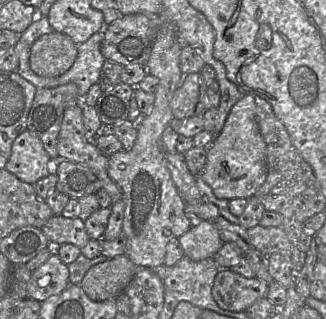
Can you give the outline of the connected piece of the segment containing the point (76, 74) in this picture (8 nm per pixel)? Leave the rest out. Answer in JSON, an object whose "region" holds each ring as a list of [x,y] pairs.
{"region":[[[102,29],[93,34],[87,41],[79,44],[74,64],[61,76],[55,78],[40,77],[32,71],[30,64],[28,64],[27,75],[24,78],[37,89],[55,88],[74,83],[78,86],[79,96],[85,98],[90,87],[98,82],[102,73],[102,66],[106,61],[101,53],[101,43],[104,36],[104,29]]]}

